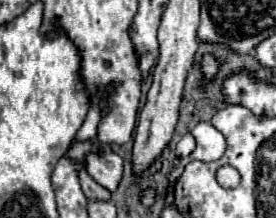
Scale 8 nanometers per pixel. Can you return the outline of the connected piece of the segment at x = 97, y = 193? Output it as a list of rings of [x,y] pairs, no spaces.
[[[84,168],[78,170],[78,178],[80,178],[80,186],[82,186],[82,192],[86,194],[86,198],[92,198],[92,200],[110,200],[110,192],[106,188],[102,188],[98,182],[94,182]]]

